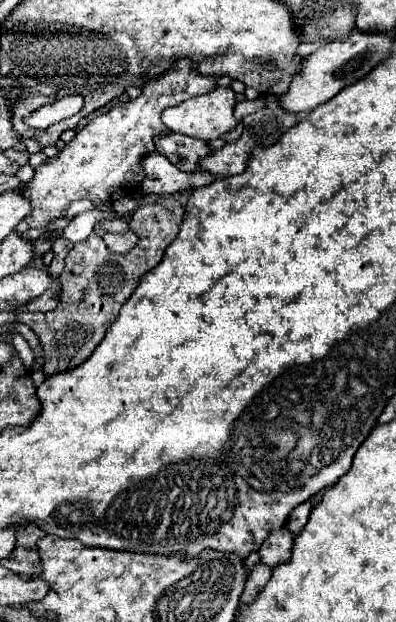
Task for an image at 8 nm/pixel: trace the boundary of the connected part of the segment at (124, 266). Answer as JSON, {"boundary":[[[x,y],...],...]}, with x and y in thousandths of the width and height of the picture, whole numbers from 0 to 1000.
{"boundary":[[[404,318],[394,325],[364,328],[338,338],[323,350],[328,370],[348,376],[348,392],[318,408],[288,408],[268,399],[263,386],[232,373],[212,389],[187,392],[187,399],[167,412],[162,437],[152,441],[157,473],[146,492],[131,502],[56,502],[40,508],[45,518],[76,524],[116,569],[116,582],[106,588],[111,605],[136,605],[146,598],[167,598],[222,579],[237,559],[258,550],[268,531],[303,505],[303,495],[343,466],[354,447],[379,437],[414,412],[414,402],[444,383],[455,370],[455,357],[465,347],[465,331],[444,318]]]}

